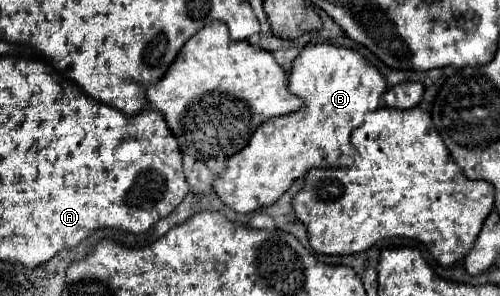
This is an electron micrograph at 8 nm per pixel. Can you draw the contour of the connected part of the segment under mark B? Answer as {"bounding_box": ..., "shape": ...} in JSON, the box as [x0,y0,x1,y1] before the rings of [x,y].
{"bounding_box":[213,43,387,213],"shape":[[[319,43],[307,45],[295,59],[289,89],[305,101],[305,107],[261,123],[249,143],[227,159],[225,171],[213,181],[213,191],[221,203],[237,213],[253,213],[273,205],[309,169],[353,165],[355,149],[349,135],[363,123],[367,113],[379,107],[387,83],[379,69],[357,51]]]}

